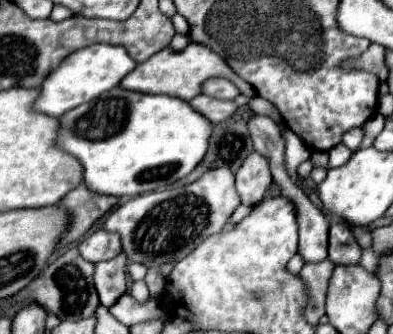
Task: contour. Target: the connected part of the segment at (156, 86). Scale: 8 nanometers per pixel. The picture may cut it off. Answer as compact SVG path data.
M189 42L189 46L181 52L165 48L157 54L153 54L147 62L137 64L137 68L131 74L127 74L127 78L123 78L123 82L119 86L125 90L135 90L135 92L143 92L143 94L167 94L167 96L175 96L181 100L191 100L197 94L201 94L201 82L205 82L207 78L215 78L215 76L231 80L241 90L241 94L245 94L249 98L255 96L253 86L247 84L245 80L241 80L227 66L227 62L223 62L219 56L215 56L211 48L207 48L203 44L195 44L195 42Z

